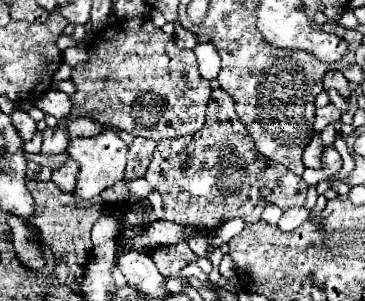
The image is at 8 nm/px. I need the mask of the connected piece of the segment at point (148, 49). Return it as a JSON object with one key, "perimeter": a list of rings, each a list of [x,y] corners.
{"perimeter":[[[148,16],[118,20],[106,26],[94,42],[88,46],[88,62],[72,68],[72,78],[76,84],[76,92],[70,96],[72,110],[66,118],[58,120],[56,130],[46,128],[42,154],[62,154],[68,148],[68,122],[76,116],[88,116],[96,122],[106,122],[104,126],[112,126],[118,130],[126,130],[132,136],[162,140],[162,138],[180,138],[198,132],[206,121],[206,104],[210,100],[210,82],[204,80],[198,72],[196,56],[192,50],[178,48],[160,28],[152,24]]]}

